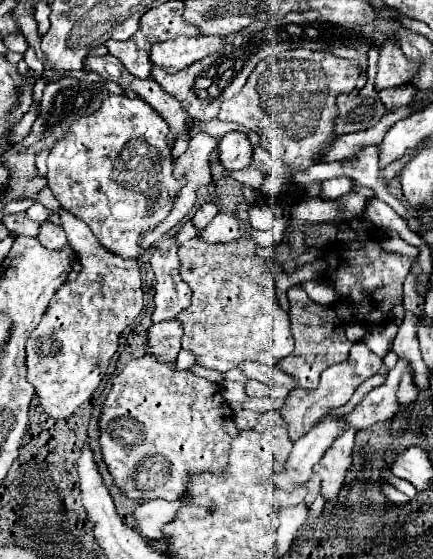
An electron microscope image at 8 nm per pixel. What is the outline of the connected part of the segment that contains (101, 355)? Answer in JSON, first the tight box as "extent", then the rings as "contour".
{"extent":[26,209,144,418],"contour":[[[61,209],[61,221],[69,245],[80,256],[82,270],[78,272],[78,278],[74,282],[62,284],[62,288],[54,294],[54,298],[50,300],[48,312],[42,316],[42,322],[34,328],[26,344],[28,382],[36,388],[36,394],[40,396],[44,410],[52,418],[68,418],[70,414],[74,414],[78,406],[82,406],[92,396],[92,392],[98,388],[100,380],[104,378],[108,370],[110,358],[118,350],[120,332],[144,308],[144,300],[142,300],[144,292],[142,292],[142,278],[140,278],[138,262],[114,256],[110,250],[106,250],[98,242],[98,238],[90,232],[90,228],[82,224],[82,220],[63,209]]]}

